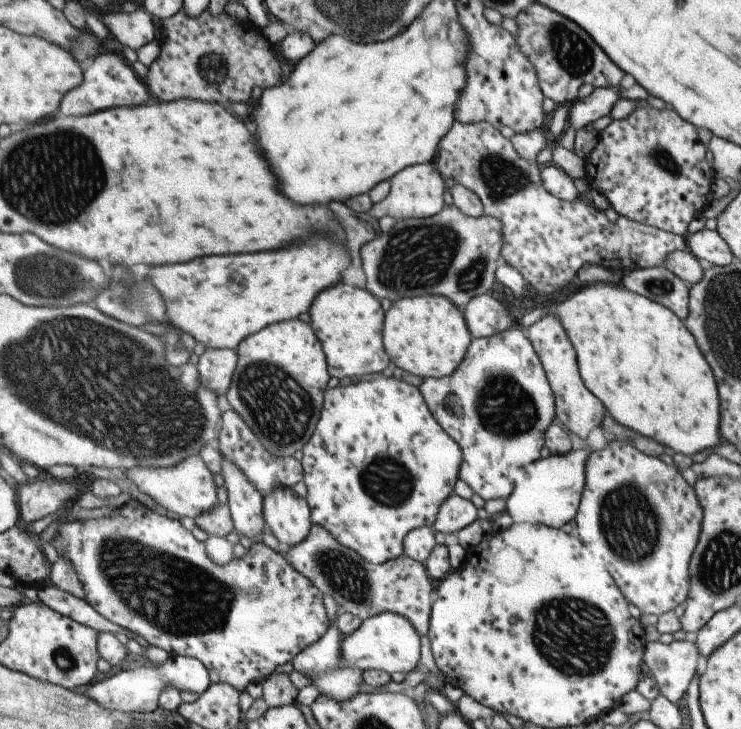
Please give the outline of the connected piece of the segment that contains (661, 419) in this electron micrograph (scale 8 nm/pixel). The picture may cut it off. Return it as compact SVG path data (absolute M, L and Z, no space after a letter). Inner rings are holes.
M583 284L580 290L568 298L562 298L561 302L525 311L517 326L525 329L548 313L558 317L575 351L578 373L585 388L601 401L606 412L621 426L689 457L723 443L718 435L719 399L713 374L699 354L693 335L667 307L629 292L621 284Z

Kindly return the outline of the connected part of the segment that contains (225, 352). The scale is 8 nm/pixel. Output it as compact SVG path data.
M205 349L194 364L201 386L219 396L226 394L236 362L234 349Z

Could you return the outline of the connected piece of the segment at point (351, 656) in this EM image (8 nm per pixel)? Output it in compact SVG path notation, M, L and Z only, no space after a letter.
M379 613L362 620L351 634L342 637L339 643L340 664L360 671L375 669L387 674L409 673L419 667L419 637L406 618L395 613Z

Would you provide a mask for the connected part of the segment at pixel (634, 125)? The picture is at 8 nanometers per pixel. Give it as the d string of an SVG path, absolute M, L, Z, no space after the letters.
M637 107L633 109L633 112L622 119L613 119L601 132L597 133L595 146L589 152L589 156L584 159L584 179L587 186L596 190L600 194L603 194L607 199L607 202L613 210L629 220L636 223L647 225L680 237L685 237L687 234L687 224L693 218L699 218L701 216L704 205L710 200L709 186L712 184L711 173L705 166L704 159L704 146L699 140L696 127L690 122L684 121L673 109L666 108L664 110L658 110L653 107Z

